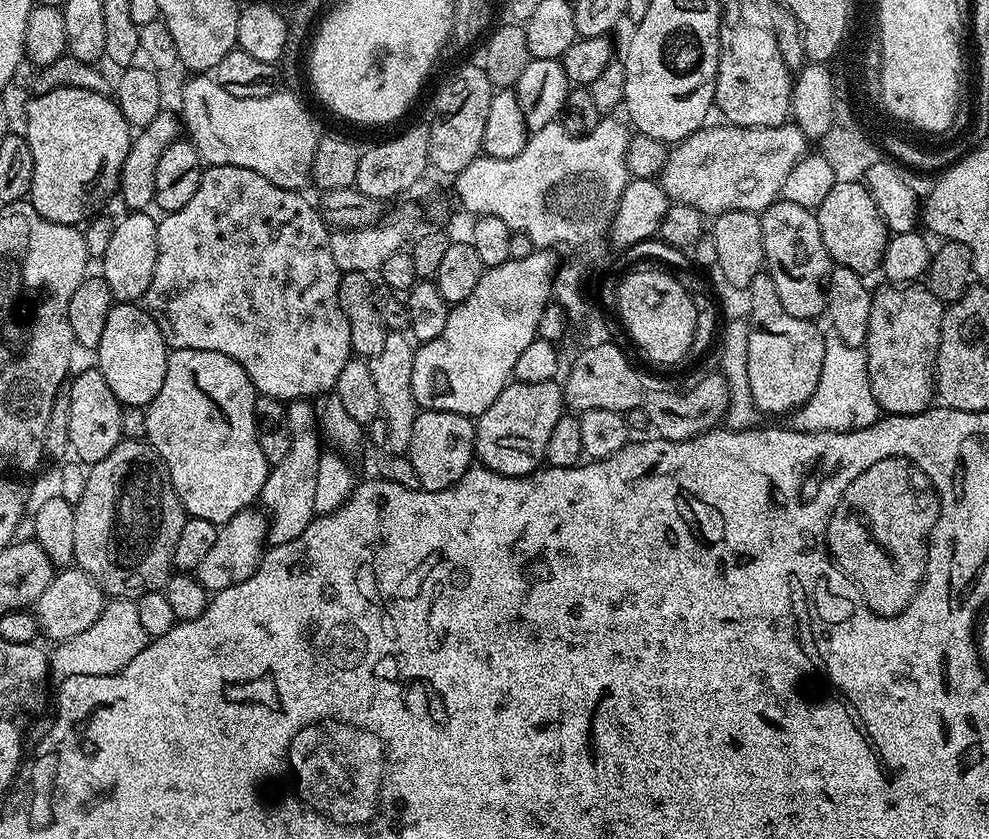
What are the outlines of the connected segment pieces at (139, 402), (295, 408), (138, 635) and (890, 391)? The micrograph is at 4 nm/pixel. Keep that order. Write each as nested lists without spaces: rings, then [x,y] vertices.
[[[116,302],[106,318],[102,342],[98,342],[94,350],[94,364],[121,405],[144,408],[151,404],[158,390],[162,390],[169,351],[168,344],[162,338],[162,330],[158,330],[158,322],[154,322],[147,307],[136,302]]]
[[[293,400],[287,405],[288,425],[292,431],[290,450],[277,464],[271,465],[266,482],[260,491],[259,507],[263,509],[268,518],[269,545],[294,542],[306,526],[317,515],[314,506],[314,490],[318,490],[318,466],[322,449],[320,449],[321,433],[318,431],[318,412],[311,408],[308,400]]]
[[[109,599],[104,605],[102,614],[98,616],[98,622],[82,634],[74,634],[74,638],[59,641],[56,649],[50,652],[50,672],[57,681],[65,680],[78,674],[87,676],[105,676],[122,670],[147,646],[149,636],[138,618],[138,606],[135,600]]]
[[[884,286],[881,292],[878,290],[872,292],[870,326],[863,349],[864,356],[868,359],[870,390],[874,390],[874,398],[881,413],[913,416],[919,412],[927,412],[933,403],[936,355],[940,345],[944,310],[945,305],[926,286]]]

